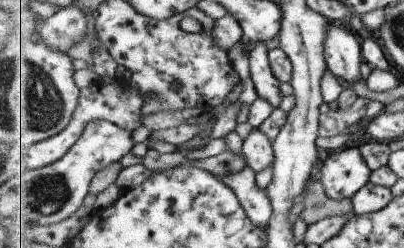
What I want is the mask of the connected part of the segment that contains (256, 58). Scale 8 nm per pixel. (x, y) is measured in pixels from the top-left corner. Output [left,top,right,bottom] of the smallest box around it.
[250,41,284,108]

